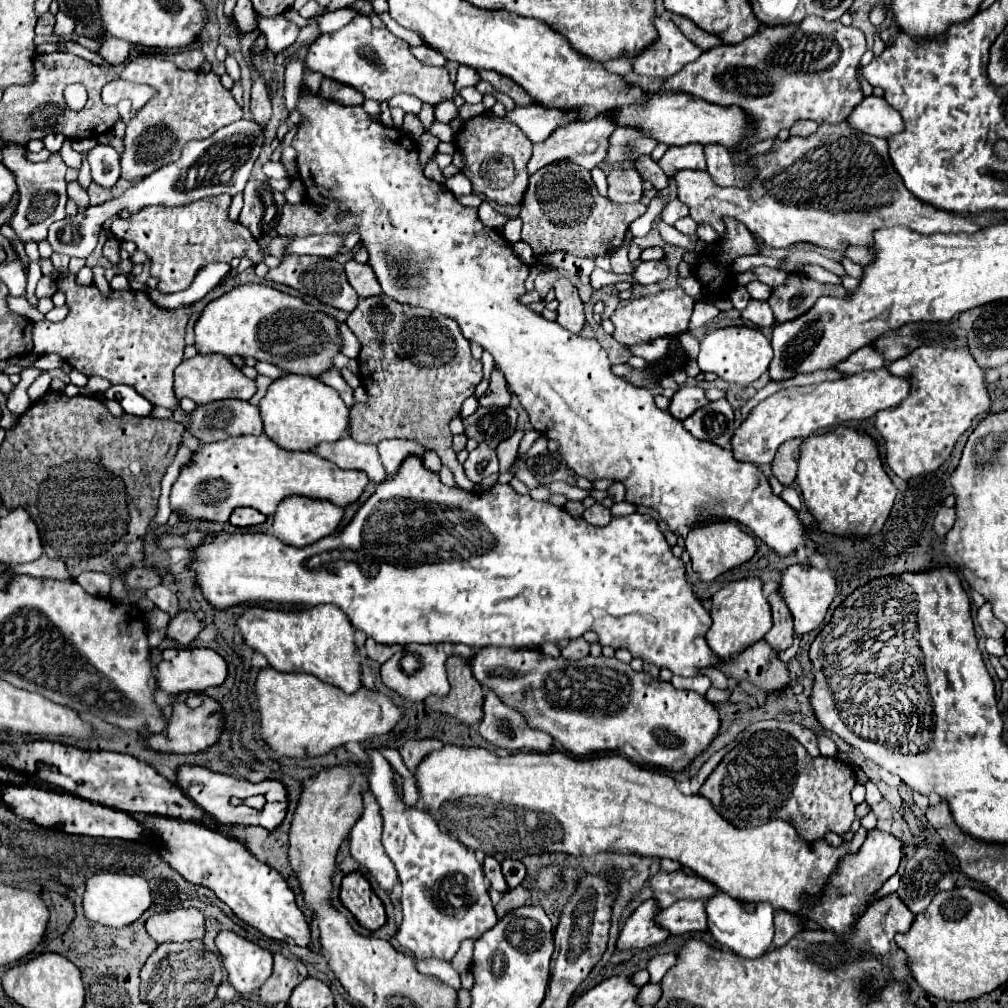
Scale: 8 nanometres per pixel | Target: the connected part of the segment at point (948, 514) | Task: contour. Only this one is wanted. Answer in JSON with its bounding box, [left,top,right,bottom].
[934,506,956,538]

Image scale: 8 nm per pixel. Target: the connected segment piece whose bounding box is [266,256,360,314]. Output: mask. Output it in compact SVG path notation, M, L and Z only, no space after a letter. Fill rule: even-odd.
M286 256L278 268L274 268L266 274L266 280L296 288L298 292L314 296L320 302L334 306L338 310L344 310L348 314L358 306L358 300L360 300L358 294L354 292L354 288L346 280L344 266L338 262L332 262L328 258L320 258L320 256Z

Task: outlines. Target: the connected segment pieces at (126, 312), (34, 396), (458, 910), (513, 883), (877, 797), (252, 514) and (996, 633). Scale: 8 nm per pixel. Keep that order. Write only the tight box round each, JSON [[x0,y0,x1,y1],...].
[[34,272,188,408],[28,376,50,402],[366,750,498,960],[502,860,526,890],[864,780,882,806],[230,508,266,528],[978,602,1004,638]]

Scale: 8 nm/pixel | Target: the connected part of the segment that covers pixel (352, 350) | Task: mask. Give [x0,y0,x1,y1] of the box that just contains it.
[339,322,361,359]

